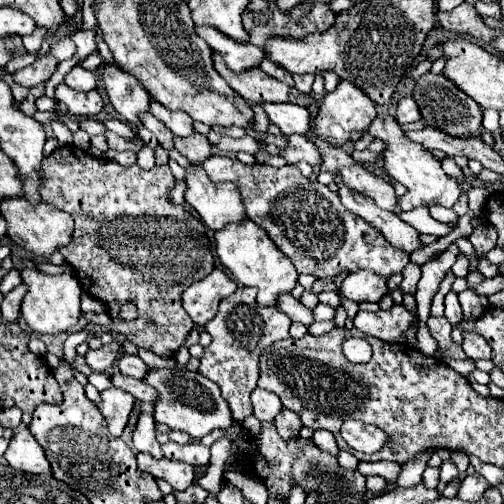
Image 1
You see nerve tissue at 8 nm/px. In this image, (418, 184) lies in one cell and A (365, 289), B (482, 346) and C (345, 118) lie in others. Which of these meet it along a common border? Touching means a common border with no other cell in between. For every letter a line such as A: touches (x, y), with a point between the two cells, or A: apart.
A: apart
B: apart
C: touches (373, 120)

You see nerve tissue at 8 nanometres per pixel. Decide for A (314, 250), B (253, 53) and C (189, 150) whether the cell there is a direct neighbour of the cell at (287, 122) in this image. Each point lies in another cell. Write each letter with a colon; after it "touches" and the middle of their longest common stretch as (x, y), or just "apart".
A: apart
B: apart
C: apart

